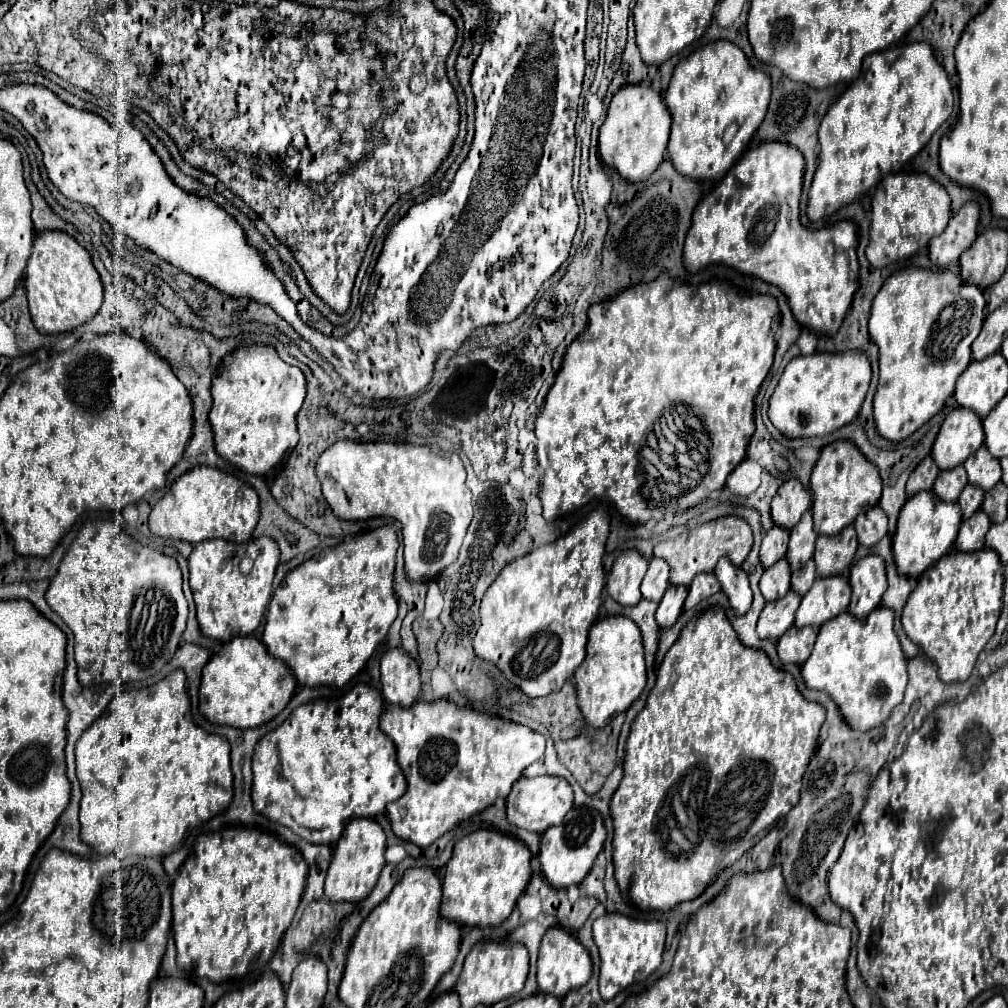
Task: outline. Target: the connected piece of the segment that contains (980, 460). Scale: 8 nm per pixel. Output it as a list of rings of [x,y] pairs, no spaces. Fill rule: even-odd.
[[[980,446],[966,462],[964,468],[968,472],[968,482],[972,486],[990,490],[996,482],[1000,482],[1000,462],[988,452],[986,446]]]

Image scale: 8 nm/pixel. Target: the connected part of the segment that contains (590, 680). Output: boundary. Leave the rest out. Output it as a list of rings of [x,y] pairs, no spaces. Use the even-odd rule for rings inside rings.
[[[602,616],[594,622],[588,634],[586,658],[574,674],[576,698],[586,724],[592,728],[606,728],[608,720],[626,712],[630,704],[642,694],[646,686],[644,646],[638,626],[626,616]]]

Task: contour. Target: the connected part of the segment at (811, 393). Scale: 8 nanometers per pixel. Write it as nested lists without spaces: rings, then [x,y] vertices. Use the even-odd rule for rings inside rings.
[[[848,350],[842,354],[796,356],[788,362],[774,394],[770,396],[768,418],[786,438],[826,436],[850,424],[866,398],[872,370],[864,352]]]

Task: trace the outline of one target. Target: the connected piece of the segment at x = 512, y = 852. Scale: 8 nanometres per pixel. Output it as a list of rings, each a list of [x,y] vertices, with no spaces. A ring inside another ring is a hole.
[[[476,830],[456,842],[454,854],[444,868],[442,880],[442,918],[458,922],[460,926],[494,928],[500,926],[516,906],[518,896],[524,892],[532,868],[532,854],[528,846],[498,830]]]

